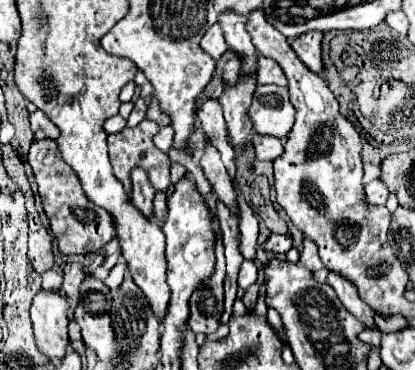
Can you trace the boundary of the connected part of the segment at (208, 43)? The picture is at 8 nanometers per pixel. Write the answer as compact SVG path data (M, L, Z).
M218 23L208 29L208 33L202 37L200 45L202 45L202 49L204 49L212 59L218 59L218 57L228 49L226 39L222 37L222 29L220 29Z

